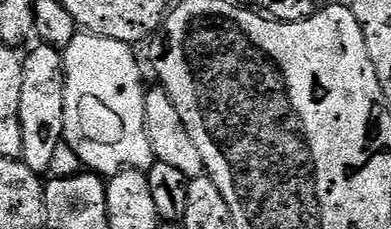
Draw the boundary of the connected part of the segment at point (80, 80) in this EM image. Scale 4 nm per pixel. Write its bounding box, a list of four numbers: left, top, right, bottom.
[62,31,154,171]

